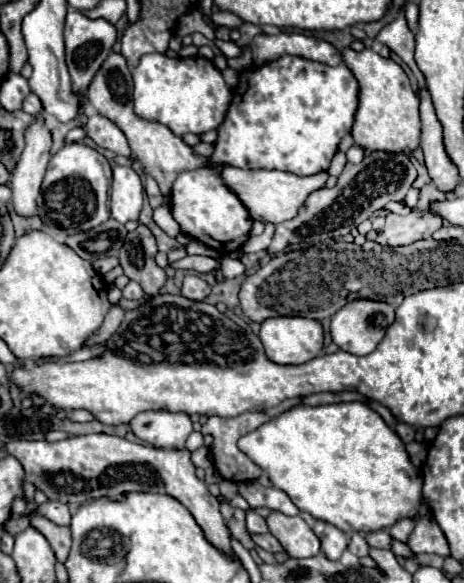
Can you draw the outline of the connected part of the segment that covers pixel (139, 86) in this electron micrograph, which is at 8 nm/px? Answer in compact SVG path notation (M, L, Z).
M149 53L139 59L133 73L133 103L141 119L167 125L175 135L205 133L217 129L227 115L233 99L225 85L221 71L213 61L195 55L191 59L167 57L163 53Z

